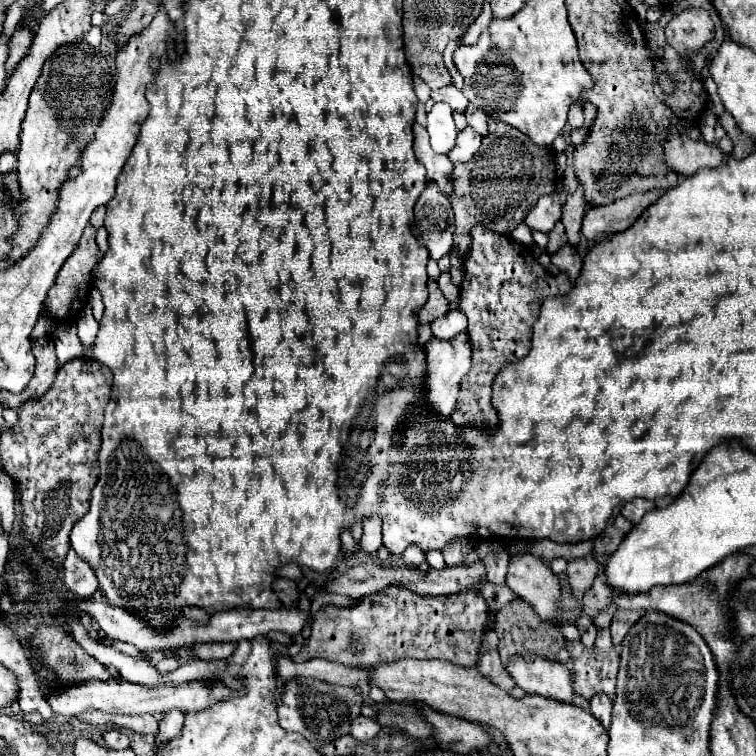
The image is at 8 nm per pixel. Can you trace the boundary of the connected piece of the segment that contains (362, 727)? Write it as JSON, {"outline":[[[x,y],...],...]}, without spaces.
{"outline":[[[357,717],[353,719],[353,725],[351,725],[351,735],[357,739],[357,741],[369,741],[371,737],[375,737],[377,733],[381,731],[381,727],[377,725],[375,719],[369,719],[369,717]]]}

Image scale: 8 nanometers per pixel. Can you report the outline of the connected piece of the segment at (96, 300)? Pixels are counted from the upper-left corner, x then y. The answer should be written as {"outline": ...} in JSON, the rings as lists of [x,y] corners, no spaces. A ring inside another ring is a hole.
{"outline":[[[92,288],[90,290],[90,294],[89,296],[91,296],[92,299],[92,312],[93,315],[95,317],[95,319],[100,322],[102,315],[103,315],[103,311],[104,311],[104,305],[101,301],[101,294],[98,291],[98,289],[96,288]]]}

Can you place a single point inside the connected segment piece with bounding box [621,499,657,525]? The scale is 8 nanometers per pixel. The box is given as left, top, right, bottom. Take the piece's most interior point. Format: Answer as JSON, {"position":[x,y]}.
{"position":[634,510]}

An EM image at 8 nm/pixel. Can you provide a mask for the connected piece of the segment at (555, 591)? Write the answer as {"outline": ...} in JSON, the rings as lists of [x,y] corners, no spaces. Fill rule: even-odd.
{"outline":[[[529,553],[511,557],[507,585],[523,597],[543,621],[559,621],[559,579],[539,557]]]}

